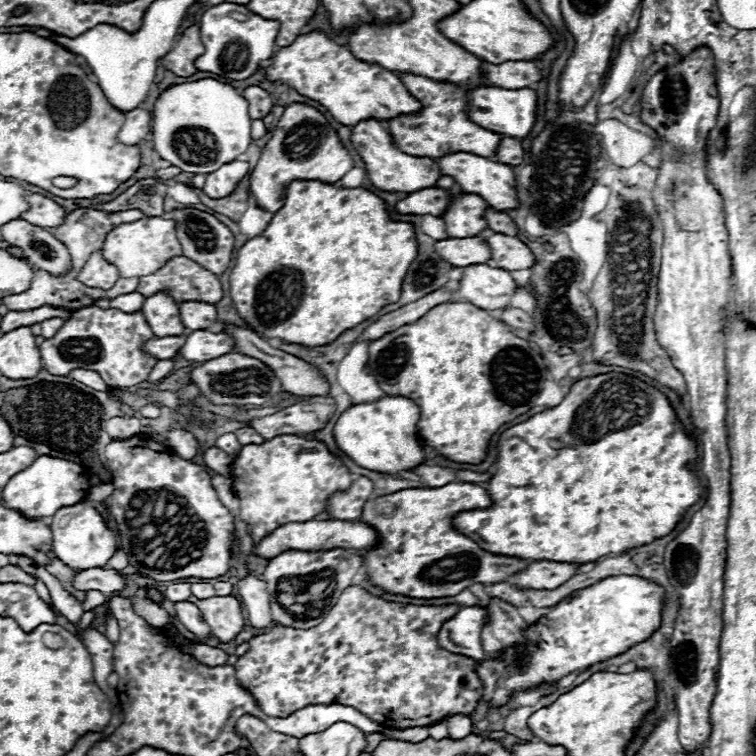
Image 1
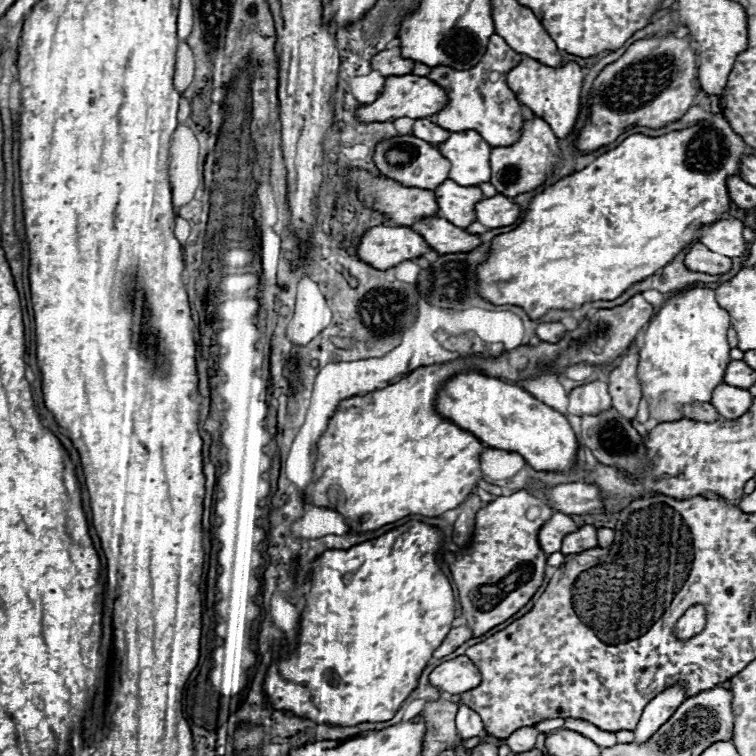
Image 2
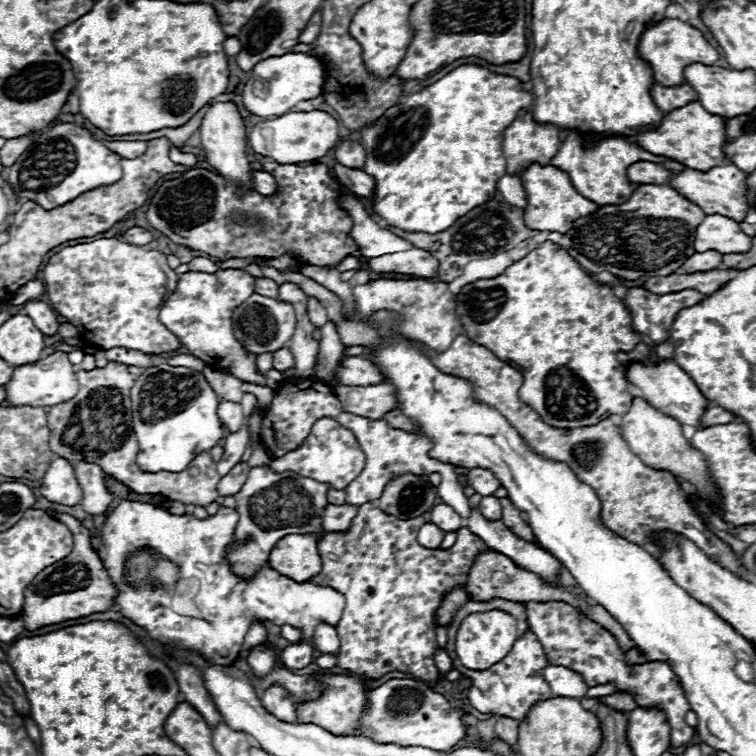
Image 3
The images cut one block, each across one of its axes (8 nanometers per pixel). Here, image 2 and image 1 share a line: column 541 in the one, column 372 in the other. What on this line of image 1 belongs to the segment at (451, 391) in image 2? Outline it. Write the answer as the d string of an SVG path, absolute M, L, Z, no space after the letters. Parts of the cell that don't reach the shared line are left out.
M384 396L376 402L354 404L344 410L334 424L334 440L336 446L358 466L396 476L398 472L410 470L424 460L424 448L416 430L418 416L418 406L410 398L400 396Z

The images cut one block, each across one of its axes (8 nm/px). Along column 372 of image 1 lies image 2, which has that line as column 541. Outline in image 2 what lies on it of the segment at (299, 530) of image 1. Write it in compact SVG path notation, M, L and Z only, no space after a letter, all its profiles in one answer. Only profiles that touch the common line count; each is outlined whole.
M556 512L542 528L540 528L540 534L538 534L538 540L540 540L540 546L546 554L552 554L552 552L558 552L562 548L562 540L564 536L576 532L578 526L574 524L574 520L568 516L568 514L562 514L562 512Z

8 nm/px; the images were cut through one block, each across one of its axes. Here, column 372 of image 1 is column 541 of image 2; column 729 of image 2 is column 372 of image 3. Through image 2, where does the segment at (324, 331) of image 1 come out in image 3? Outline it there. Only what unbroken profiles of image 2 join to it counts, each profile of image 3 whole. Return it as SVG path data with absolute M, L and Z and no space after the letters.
M474 64L460 66L422 92L402 98L402 102L388 108L372 126L360 132L366 150L364 172L376 182L372 194L374 214L404 232L436 234L450 228L456 218L468 214L472 208L492 200L496 182L506 174L502 132L530 104L532 96L522 88L518 78L494 74Z

